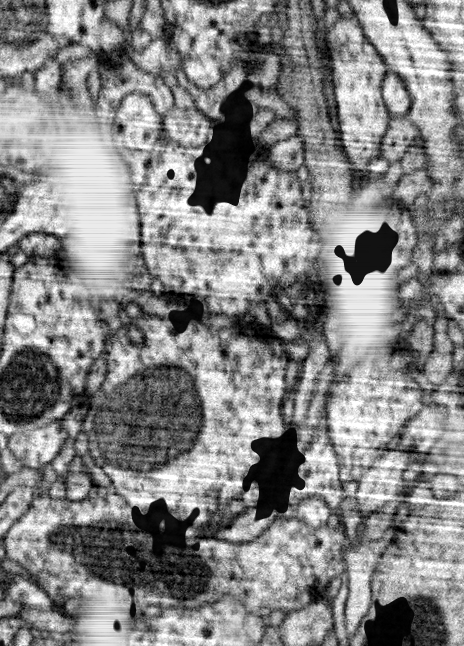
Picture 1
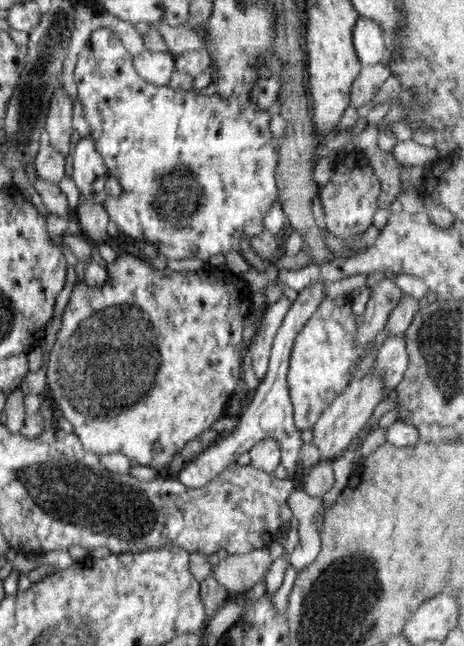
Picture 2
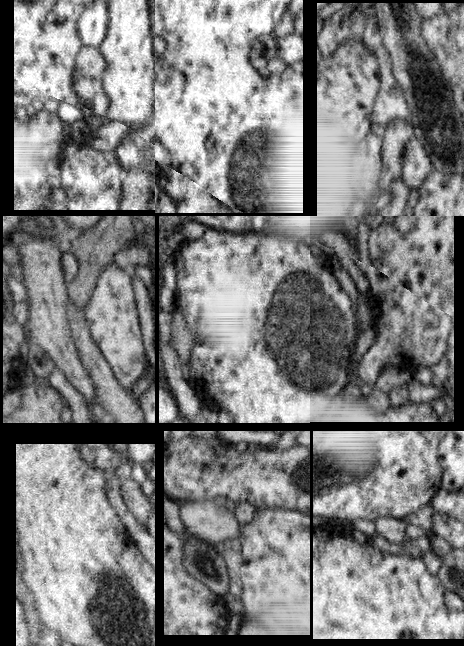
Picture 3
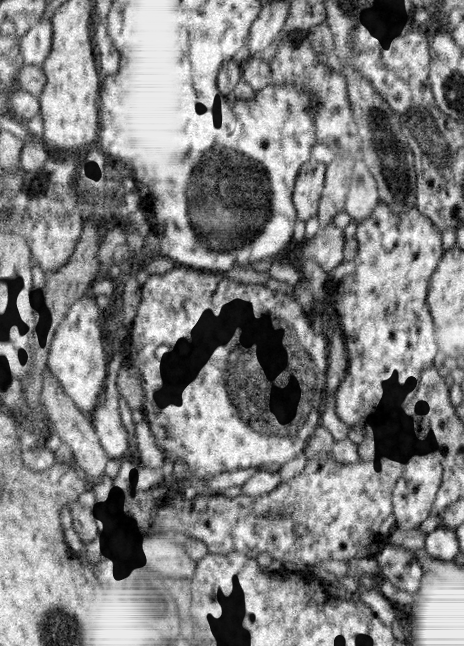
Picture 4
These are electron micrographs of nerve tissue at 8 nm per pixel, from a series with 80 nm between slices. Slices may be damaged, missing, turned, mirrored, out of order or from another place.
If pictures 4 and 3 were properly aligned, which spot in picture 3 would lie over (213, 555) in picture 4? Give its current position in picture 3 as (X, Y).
(265, 515)

